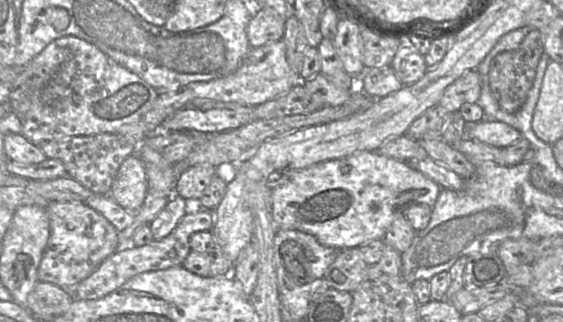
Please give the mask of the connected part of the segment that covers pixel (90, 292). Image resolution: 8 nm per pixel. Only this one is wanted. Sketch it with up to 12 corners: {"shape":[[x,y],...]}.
{"shape":[[212,210],[186,214],[167,236],[114,252],[65,290],[96,300],[139,274],[182,265]]}

